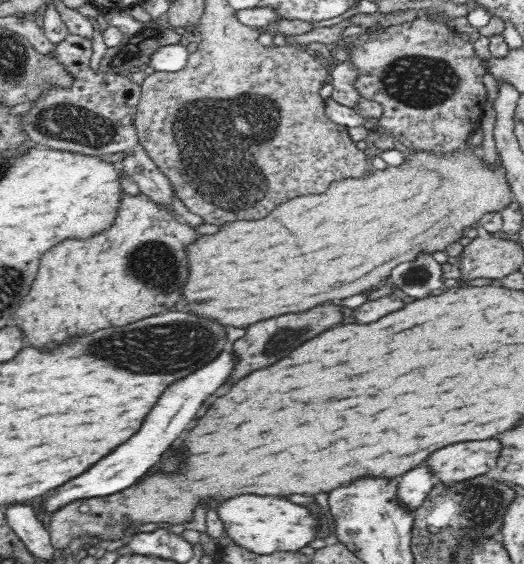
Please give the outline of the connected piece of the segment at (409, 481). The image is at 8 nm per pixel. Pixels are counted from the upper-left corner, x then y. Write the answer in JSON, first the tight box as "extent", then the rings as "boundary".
{"extent":[397,466,435,512],"boundary":[[[427,466],[415,468],[401,476],[397,485],[397,498],[402,506],[414,512],[423,504],[434,484],[435,478]]]}

